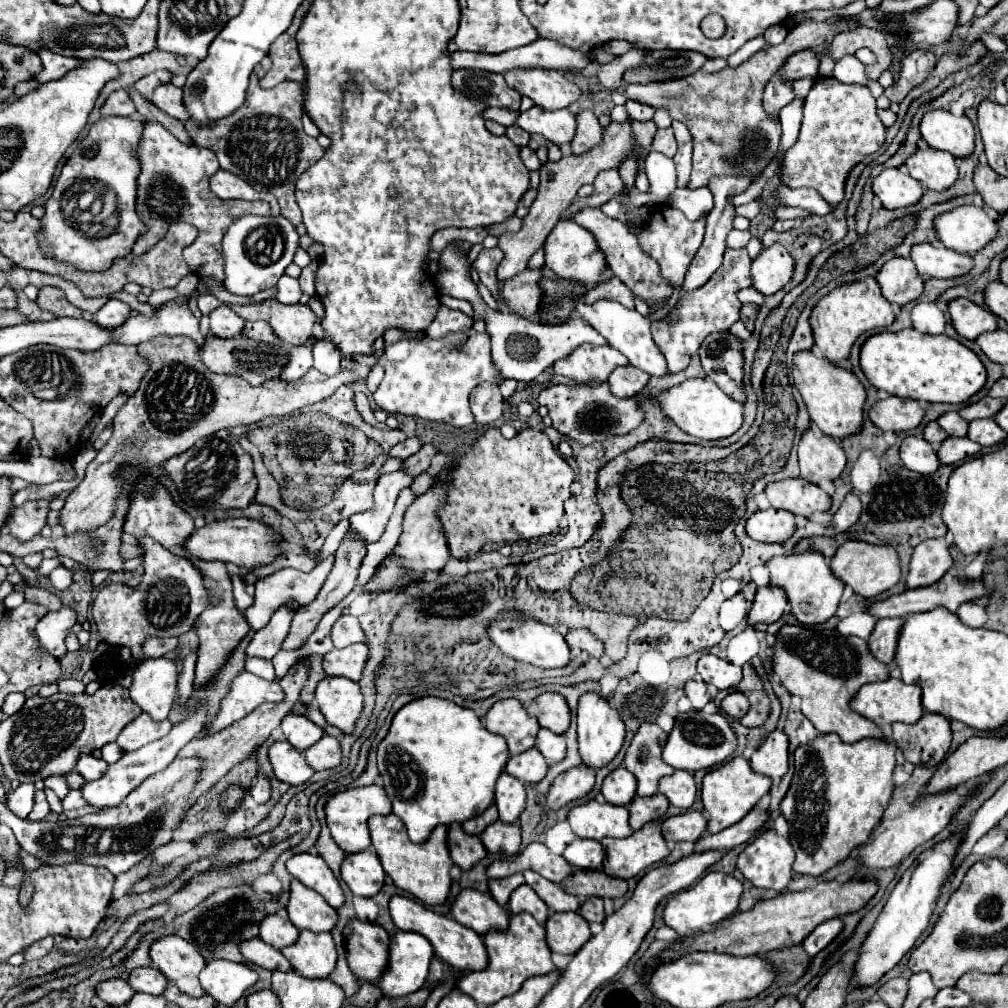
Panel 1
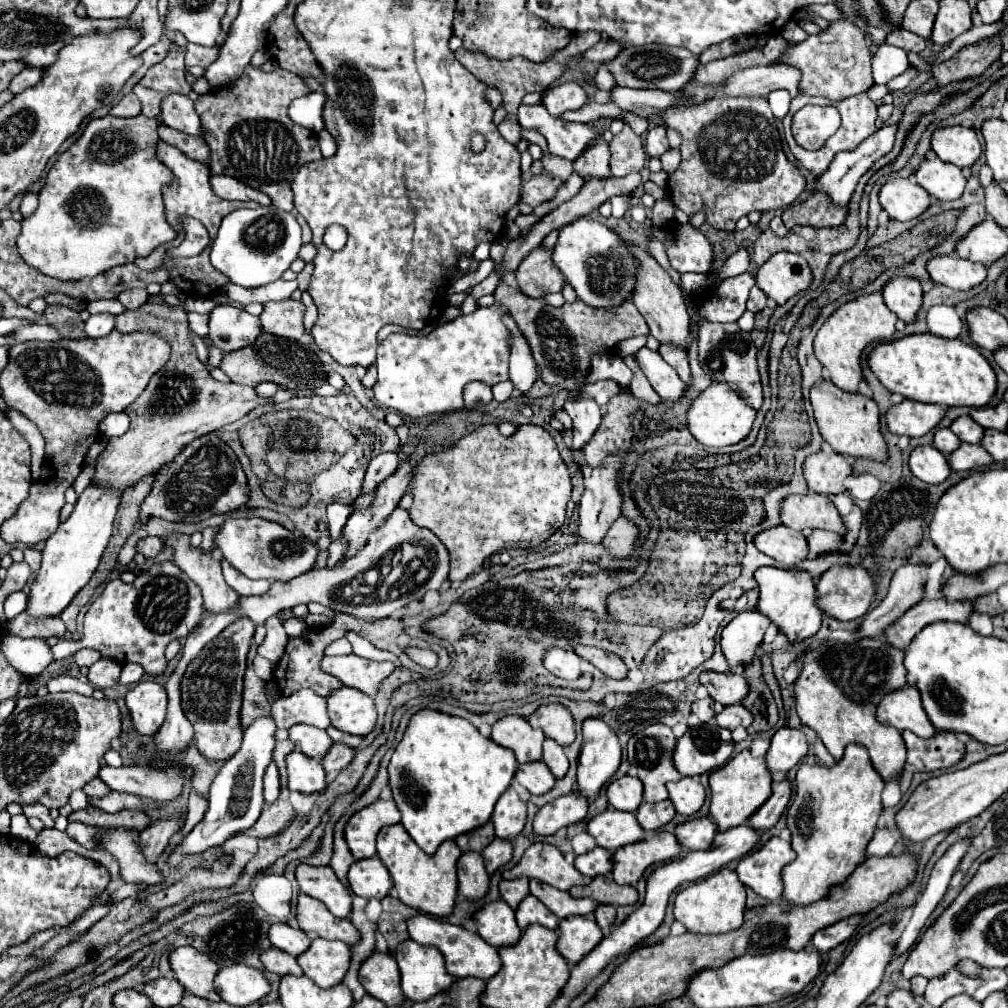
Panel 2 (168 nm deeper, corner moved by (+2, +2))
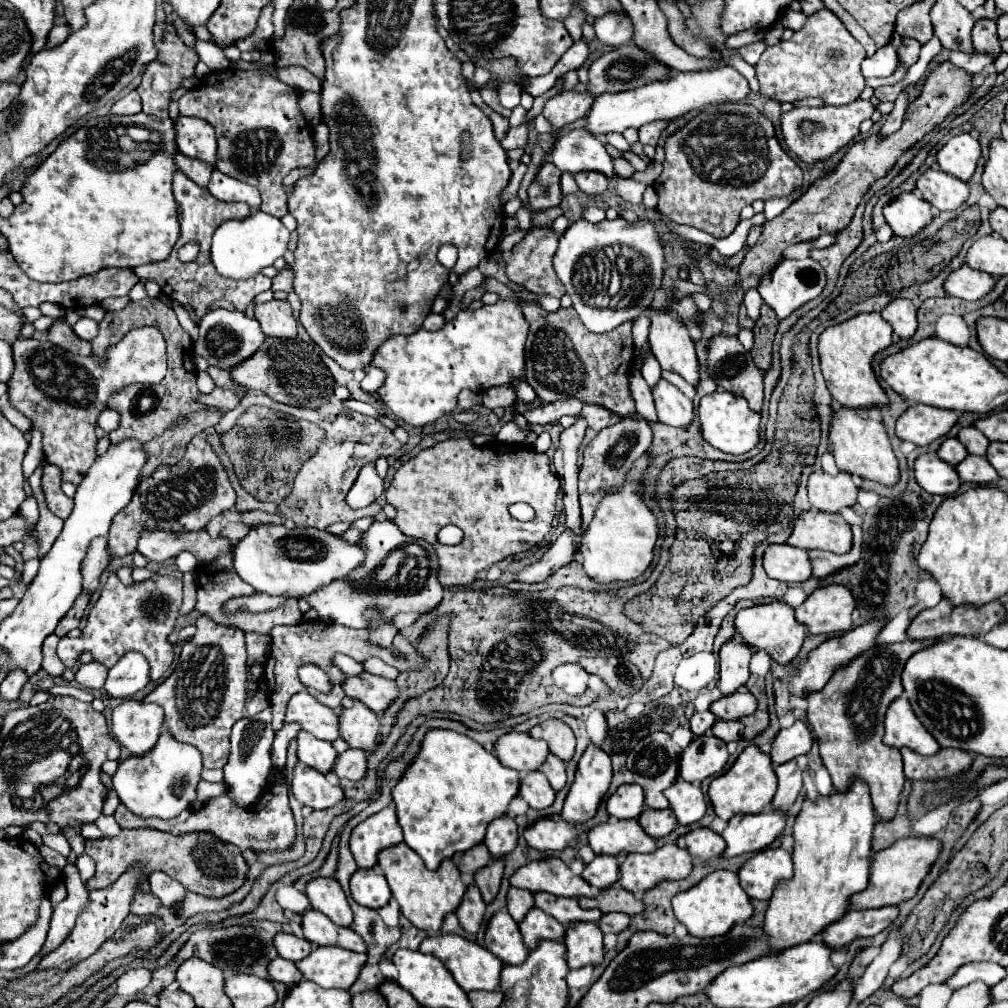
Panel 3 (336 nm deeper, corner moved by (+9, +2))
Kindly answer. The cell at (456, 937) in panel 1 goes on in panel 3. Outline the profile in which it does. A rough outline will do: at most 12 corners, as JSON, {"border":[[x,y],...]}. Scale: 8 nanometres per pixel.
{"border":[[459,935],[427,937],[437,957],[467,993],[495,991],[503,963]]}

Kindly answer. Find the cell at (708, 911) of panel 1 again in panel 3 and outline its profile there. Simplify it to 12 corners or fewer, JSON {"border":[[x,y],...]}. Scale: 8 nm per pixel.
{"border":[[715,871],[673,897],[693,937],[753,917],[739,875]]}

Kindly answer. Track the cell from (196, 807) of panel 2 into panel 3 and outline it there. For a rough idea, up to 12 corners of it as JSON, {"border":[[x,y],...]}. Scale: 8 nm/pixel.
{"border":[[199,783],[199,801],[221,797],[227,783]]}

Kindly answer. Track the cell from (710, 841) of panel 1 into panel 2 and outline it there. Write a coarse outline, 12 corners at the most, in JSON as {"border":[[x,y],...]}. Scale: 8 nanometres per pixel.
{"border":[[788,781],[774,783],[772,795],[748,825],[754,831],[774,827],[786,811]]}

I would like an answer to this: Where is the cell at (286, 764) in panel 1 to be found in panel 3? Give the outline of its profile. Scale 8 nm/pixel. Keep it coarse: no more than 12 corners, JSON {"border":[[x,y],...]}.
{"border":[[297,763],[293,795],[321,811],[345,799],[323,773]]}

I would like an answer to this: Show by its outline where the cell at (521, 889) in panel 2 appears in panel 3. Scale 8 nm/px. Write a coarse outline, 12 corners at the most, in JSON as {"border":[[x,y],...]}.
{"border":[[511,887],[507,909],[521,923],[535,899],[529,891]]}

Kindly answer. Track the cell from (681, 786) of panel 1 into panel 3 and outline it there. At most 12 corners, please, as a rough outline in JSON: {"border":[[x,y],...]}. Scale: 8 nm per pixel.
{"border":[[679,779],[665,791],[679,825],[707,811],[701,787]]}

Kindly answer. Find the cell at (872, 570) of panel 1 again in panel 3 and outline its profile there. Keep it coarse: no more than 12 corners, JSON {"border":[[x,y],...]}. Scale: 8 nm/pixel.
{"border":[[847,587],[813,591],[795,609],[811,635],[851,629],[855,599]]}

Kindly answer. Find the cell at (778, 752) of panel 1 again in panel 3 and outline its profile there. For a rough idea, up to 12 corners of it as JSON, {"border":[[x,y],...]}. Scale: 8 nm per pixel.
{"border":[[805,721],[781,729],[771,759],[775,765],[809,753],[813,735]]}

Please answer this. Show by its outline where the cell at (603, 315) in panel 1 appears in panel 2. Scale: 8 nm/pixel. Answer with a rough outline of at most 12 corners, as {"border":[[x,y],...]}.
{"border":[[642,347],[642,373],[662,399],[680,399],[684,381],[658,351]]}

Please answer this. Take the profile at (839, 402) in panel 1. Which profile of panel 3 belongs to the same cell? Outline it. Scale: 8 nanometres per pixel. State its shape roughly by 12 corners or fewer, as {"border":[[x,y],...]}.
{"border":[[833,411],[829,439],[841,471],[887,487],[899,463],[883,423]]}

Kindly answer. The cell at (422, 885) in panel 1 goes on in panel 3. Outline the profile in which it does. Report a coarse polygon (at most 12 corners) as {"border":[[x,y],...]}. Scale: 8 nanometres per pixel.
{"border":[[405,843],[381,851],[401,913],[441,931],[467,891],[451,859],[427,871]]}

